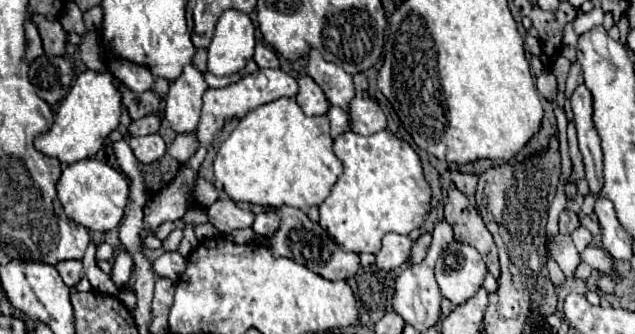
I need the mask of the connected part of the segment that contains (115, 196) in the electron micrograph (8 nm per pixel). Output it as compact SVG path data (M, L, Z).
M86 158L74 164L68 164L58 182L56 182L56 192L58 192L58 200L64 206L64 212L70 220L86 226L88 230L100 230L100 232L108 232L118 228L126 204L128 204L128 182L126 178L110 168L104 162L98 162L96 158Z

